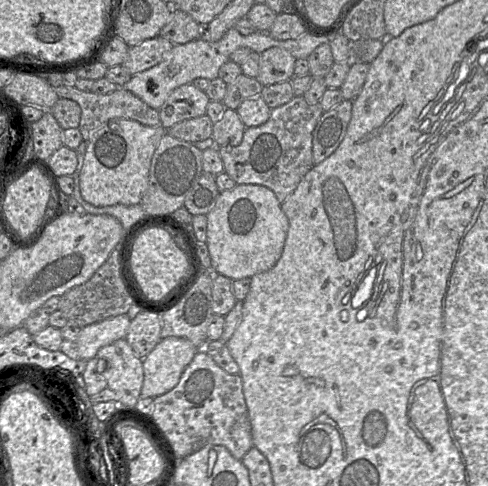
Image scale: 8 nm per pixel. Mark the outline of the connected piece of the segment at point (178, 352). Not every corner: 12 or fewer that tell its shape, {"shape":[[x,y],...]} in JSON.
{"shape":[[163,338],[143,359],[141,398],[179,382],[198,348]]}

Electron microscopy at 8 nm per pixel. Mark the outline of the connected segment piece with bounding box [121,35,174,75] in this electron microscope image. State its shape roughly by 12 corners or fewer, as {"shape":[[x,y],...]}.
{"shape":[[160,35],[129,47],[121,65],[134,75],[160,63],[173,46]]}

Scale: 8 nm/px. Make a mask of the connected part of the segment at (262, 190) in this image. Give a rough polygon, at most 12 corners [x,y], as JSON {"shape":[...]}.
{"shape":[[257,184],[206,216],[213,274],[251,279],[280,259],[289,220]]}

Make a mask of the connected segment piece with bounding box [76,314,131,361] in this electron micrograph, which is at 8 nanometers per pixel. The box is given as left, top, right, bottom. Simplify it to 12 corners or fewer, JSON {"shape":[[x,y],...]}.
{"shape":[[122,314],[81,327],[81,360],[126,337],[131,319]]}

